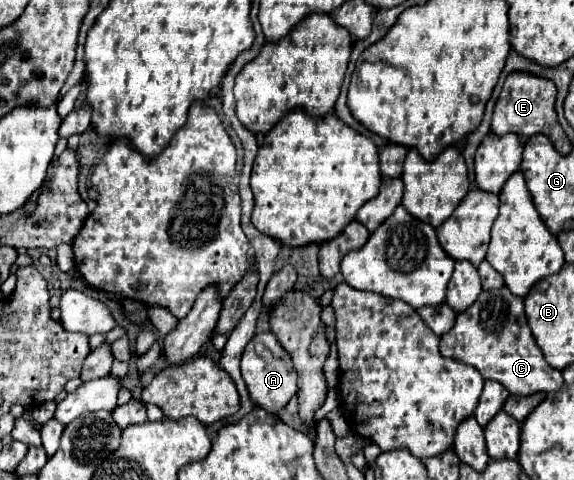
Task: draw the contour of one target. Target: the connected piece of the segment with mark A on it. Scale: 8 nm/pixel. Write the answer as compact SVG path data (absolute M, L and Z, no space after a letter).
M256 336L250 346L246 346L246 354L242 356L242 376L246 380L246 386L248 386L248 392L250 392L250 398L256 406L264 408L268 414L276 416L288 402L292 396L296 396L298 392L298 374L296 370L292 368L292 362L290 362L290 356L280 348L278 342L274 342L274 336L272 336L272 344L264 344L264 348L268 352L272 352L272 358L270 360L264 360L258 356L256 352L256 344L260 342L262 336Z

